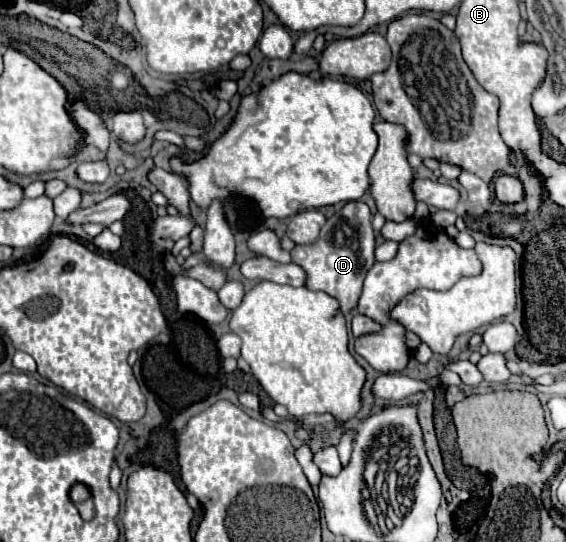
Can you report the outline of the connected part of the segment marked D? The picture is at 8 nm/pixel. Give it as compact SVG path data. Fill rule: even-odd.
M349 201L333 217L327 219L323 231L315 243L297 245L291 251L293 263L307 271L305 287L313 291L323 291L339 301L339 311L343 315L357 307L363 279L375 261L375 235L371 227L371 209L363 201Z

